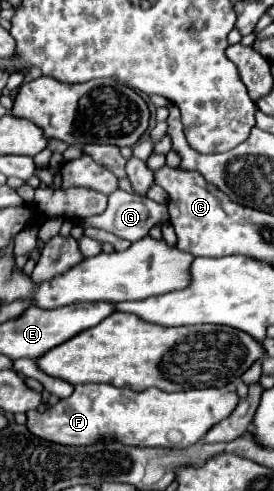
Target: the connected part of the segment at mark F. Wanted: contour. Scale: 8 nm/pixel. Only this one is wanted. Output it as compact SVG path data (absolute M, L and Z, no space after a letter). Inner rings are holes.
M77 384L75 392L65 398L57 400L53 408L45 412L31 410L27 412L27 428L49 442L65 444L65 446L89 446L99 442L99 438L115 438L117 442L129 444L129 446L165 446L165 448L187 448L201 440L207 430L211 430L215 424L219 424L223 418L229 418L235 406L239 404L237 392L225 392L215 388L203 388L203 390L187 390L187 392L163 392L157 388L147 388L143 392L133 392L129 388L115 388L111 384Z

